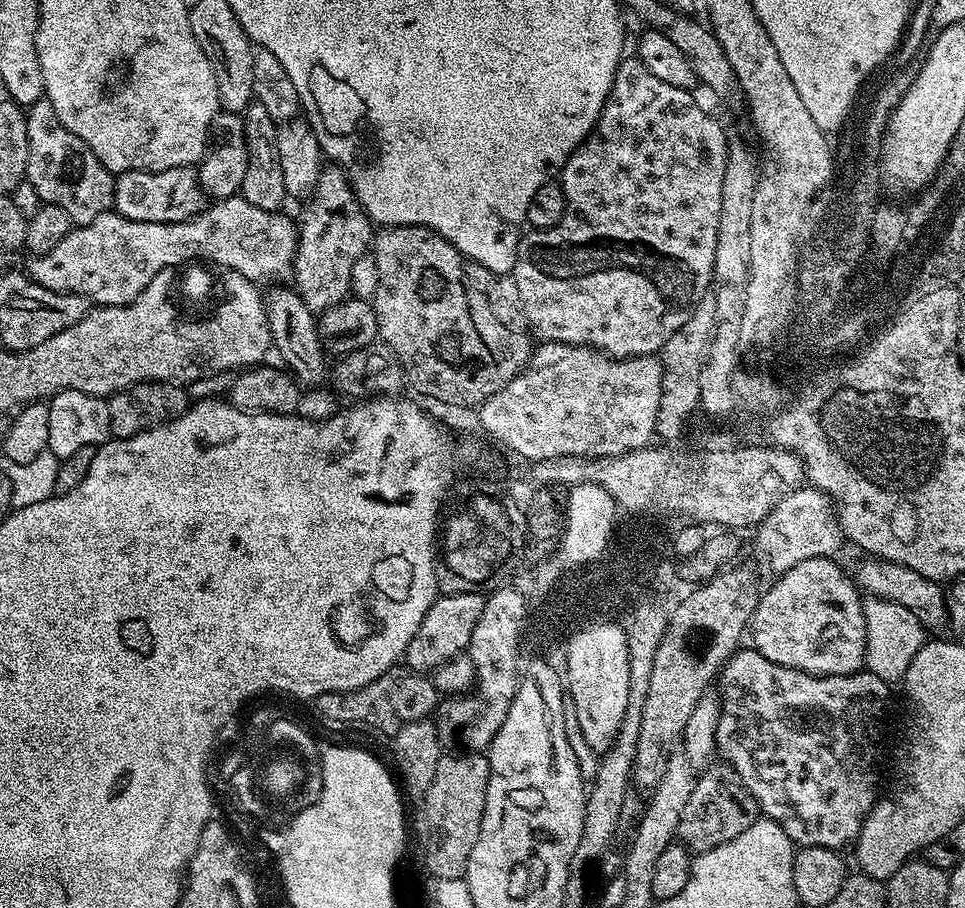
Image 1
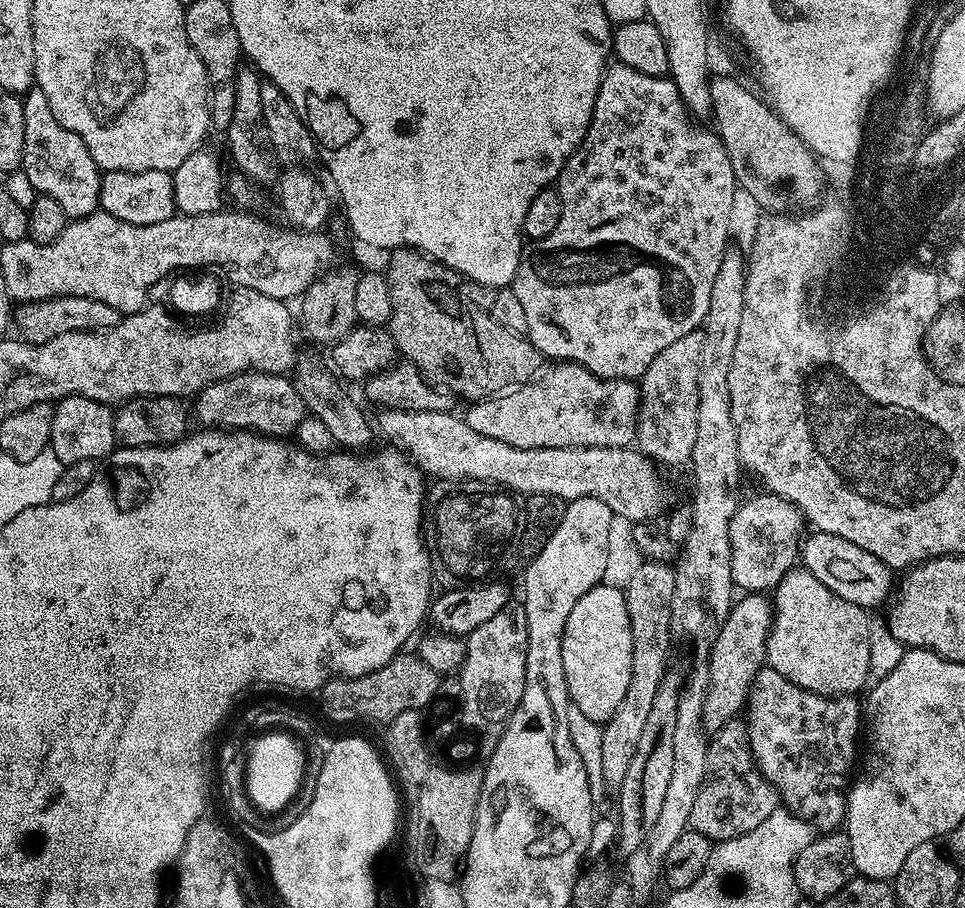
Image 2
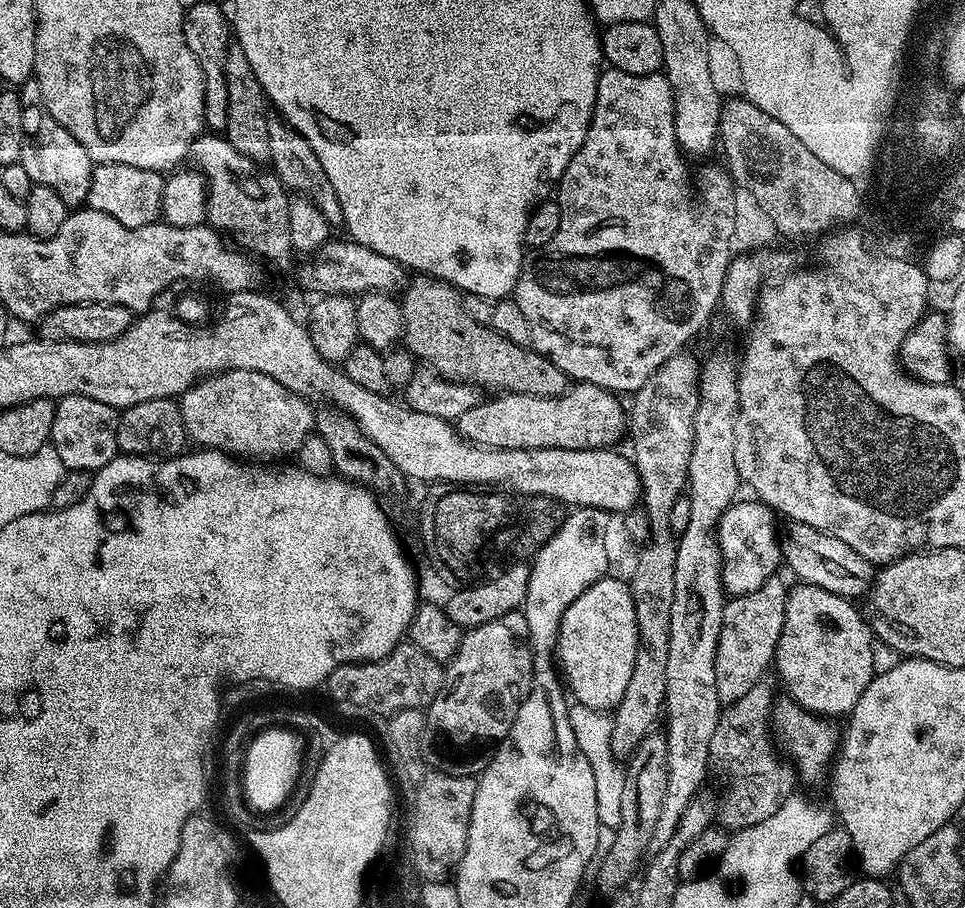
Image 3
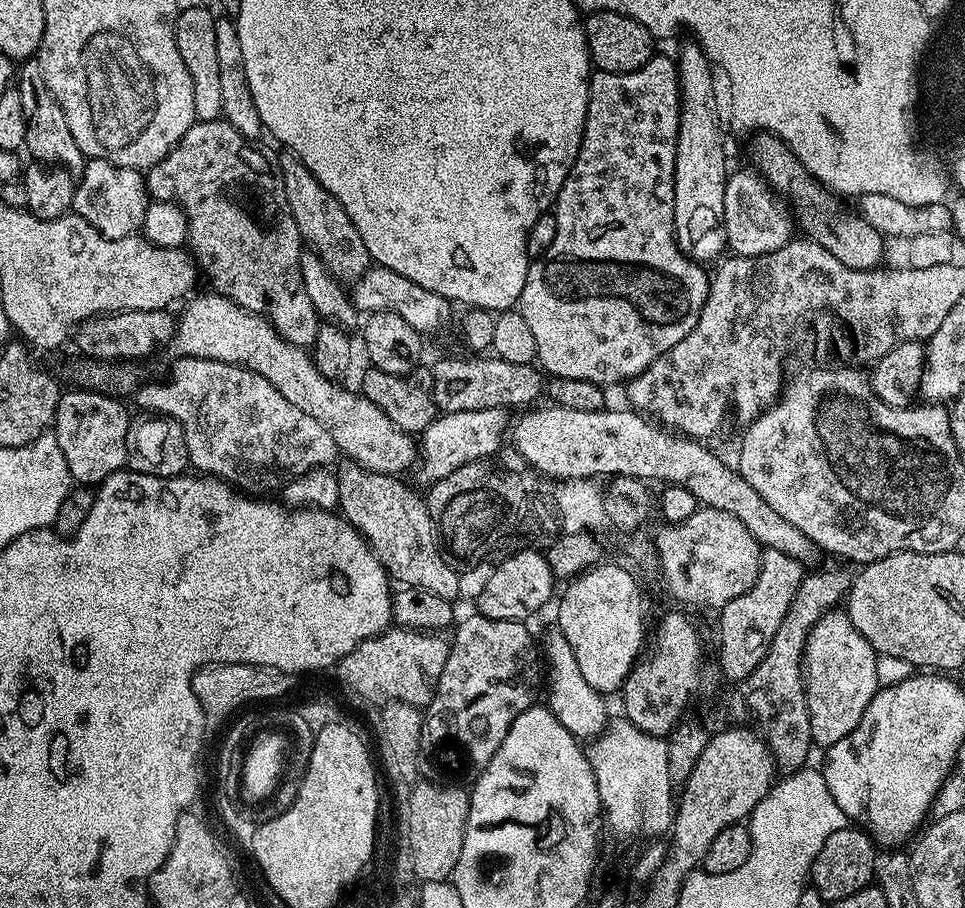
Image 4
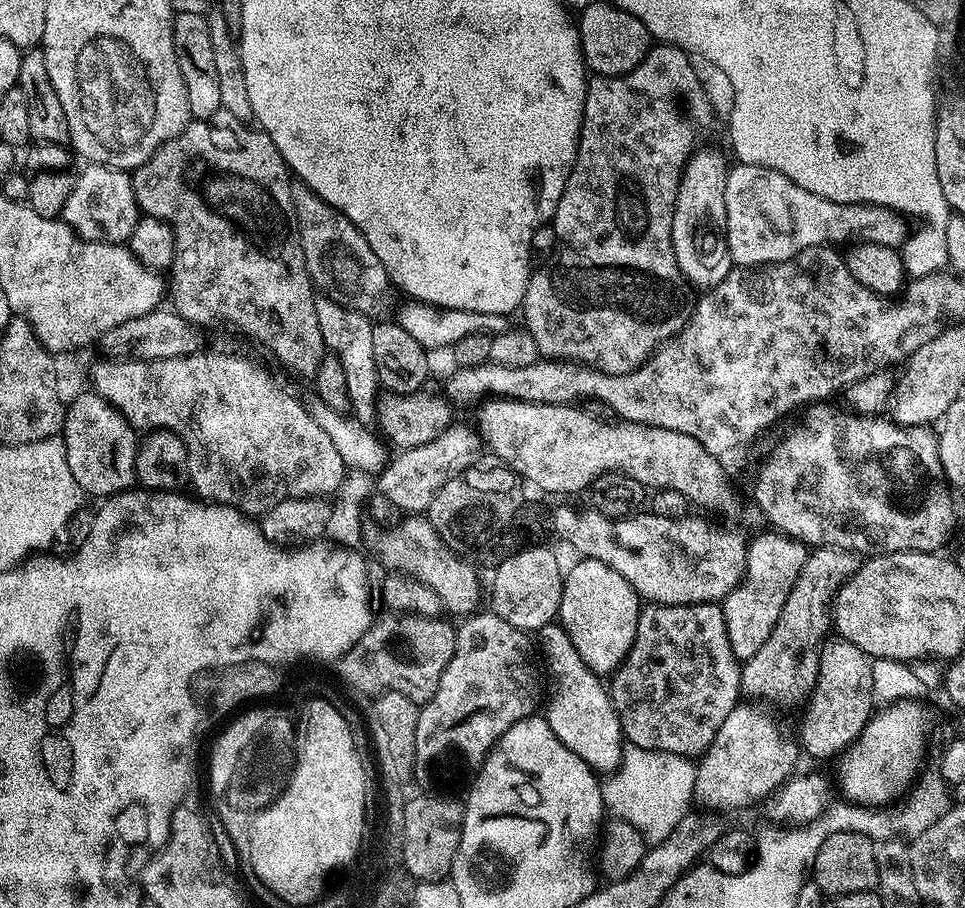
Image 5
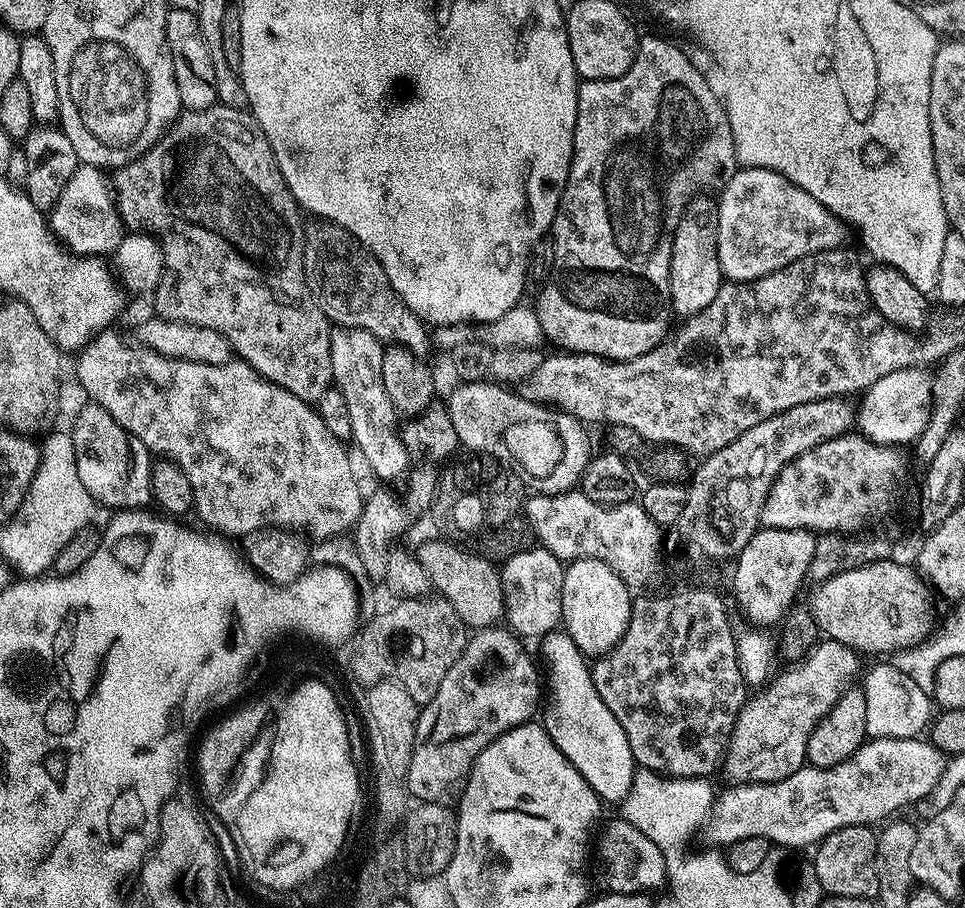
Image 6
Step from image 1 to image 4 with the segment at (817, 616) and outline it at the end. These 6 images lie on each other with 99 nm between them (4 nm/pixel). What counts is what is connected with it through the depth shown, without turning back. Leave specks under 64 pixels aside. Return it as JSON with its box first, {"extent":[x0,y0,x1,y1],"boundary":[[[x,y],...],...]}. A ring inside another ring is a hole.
{"extent":[804,611,881,746],"boundary":[[[847,611],[827,612],[810,630],[804,647],[804,697],[810,714],[813,745],[827,746],[846,738],[858,726],[866,706],[881,687],[878,682],[878,653],[854,630]]]}

